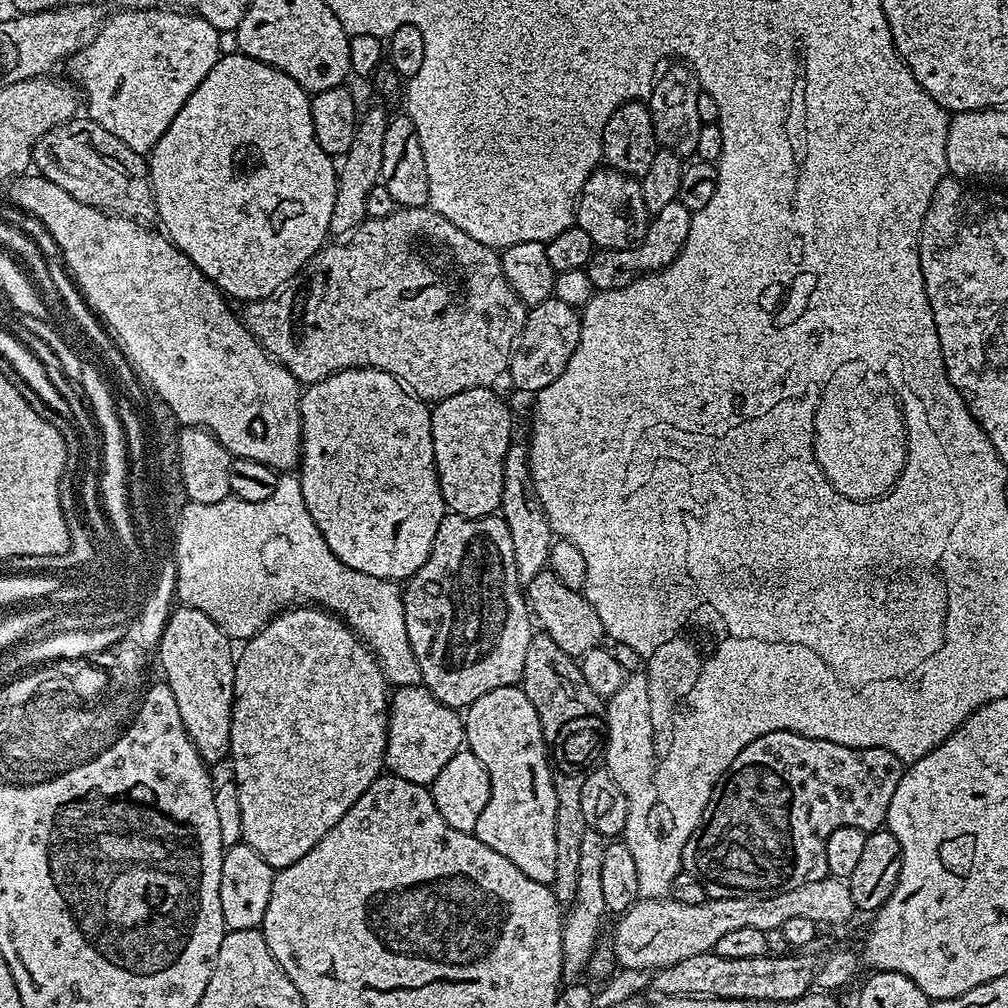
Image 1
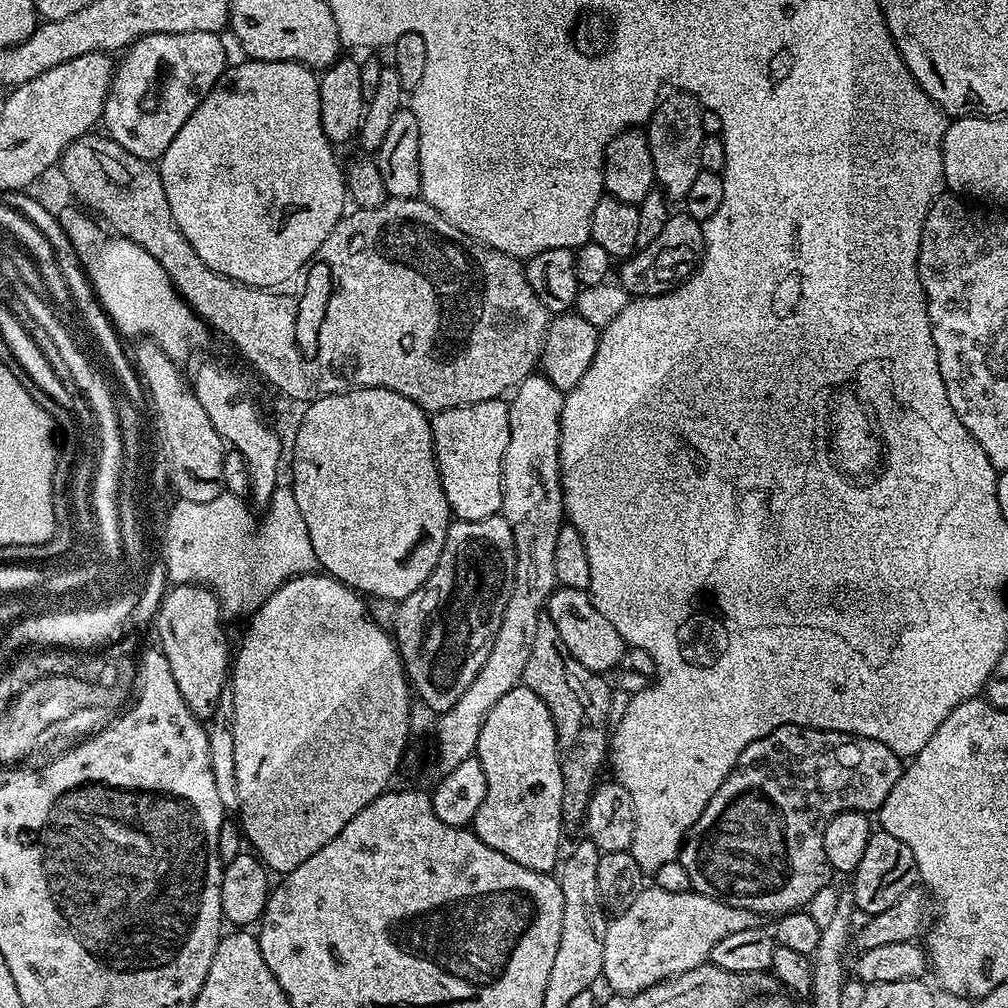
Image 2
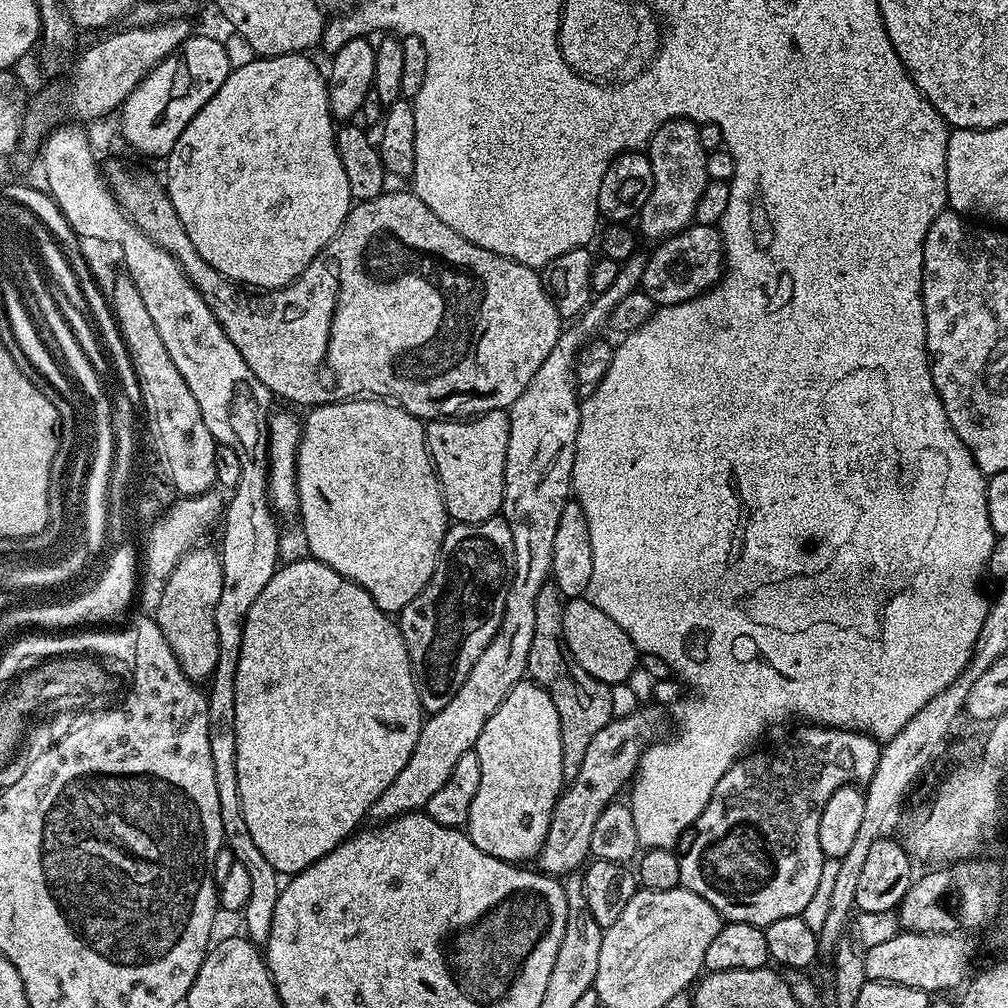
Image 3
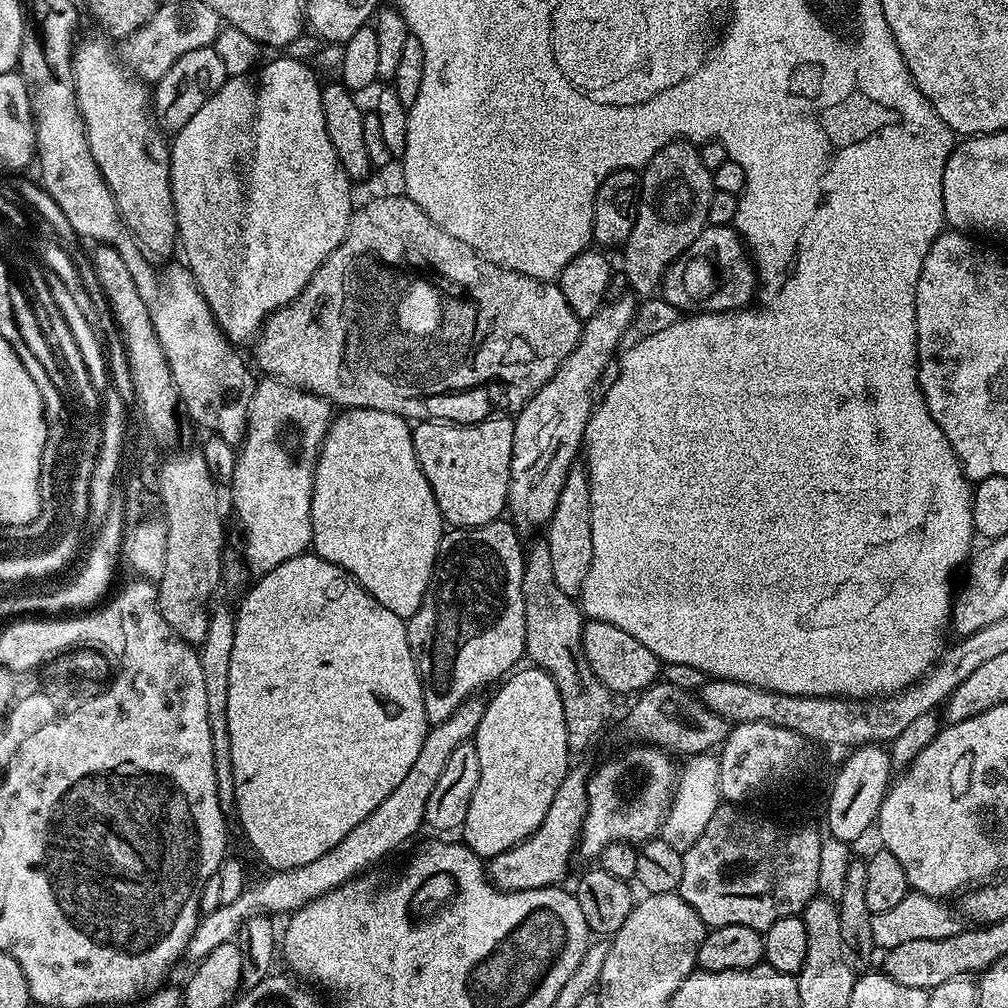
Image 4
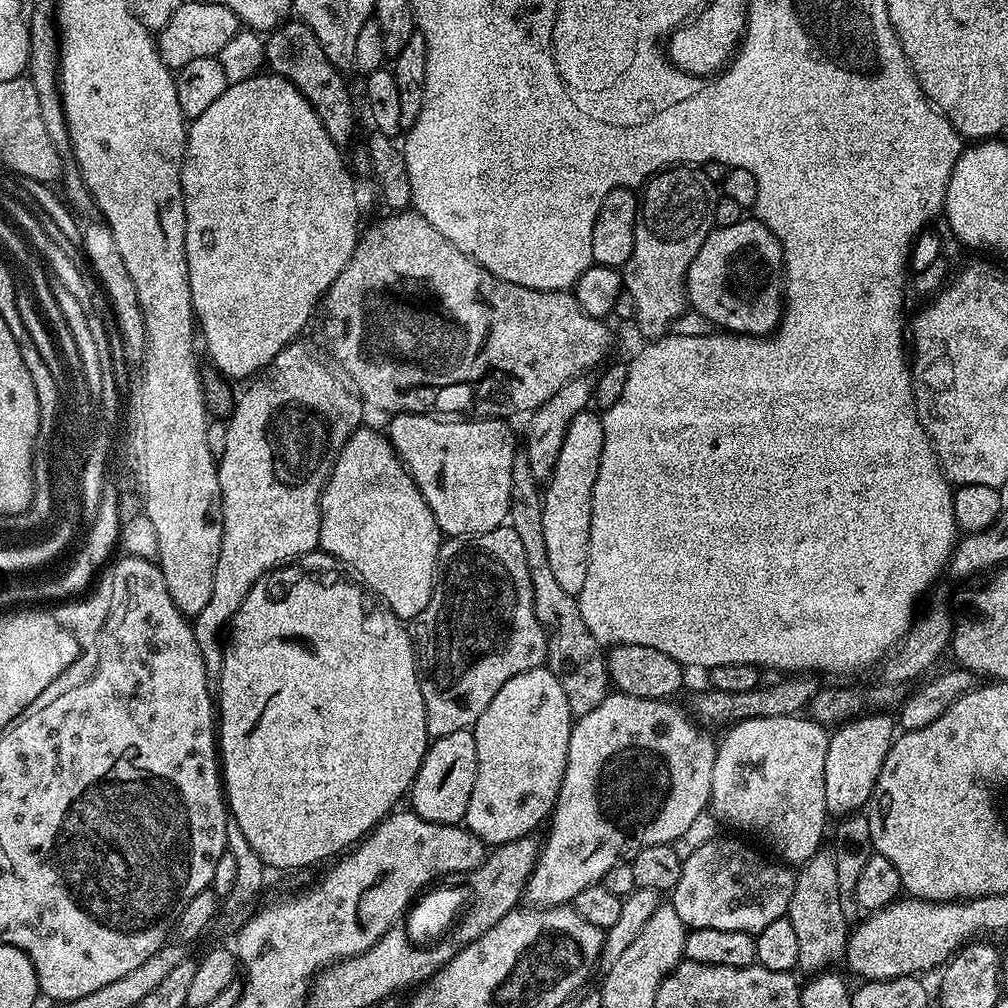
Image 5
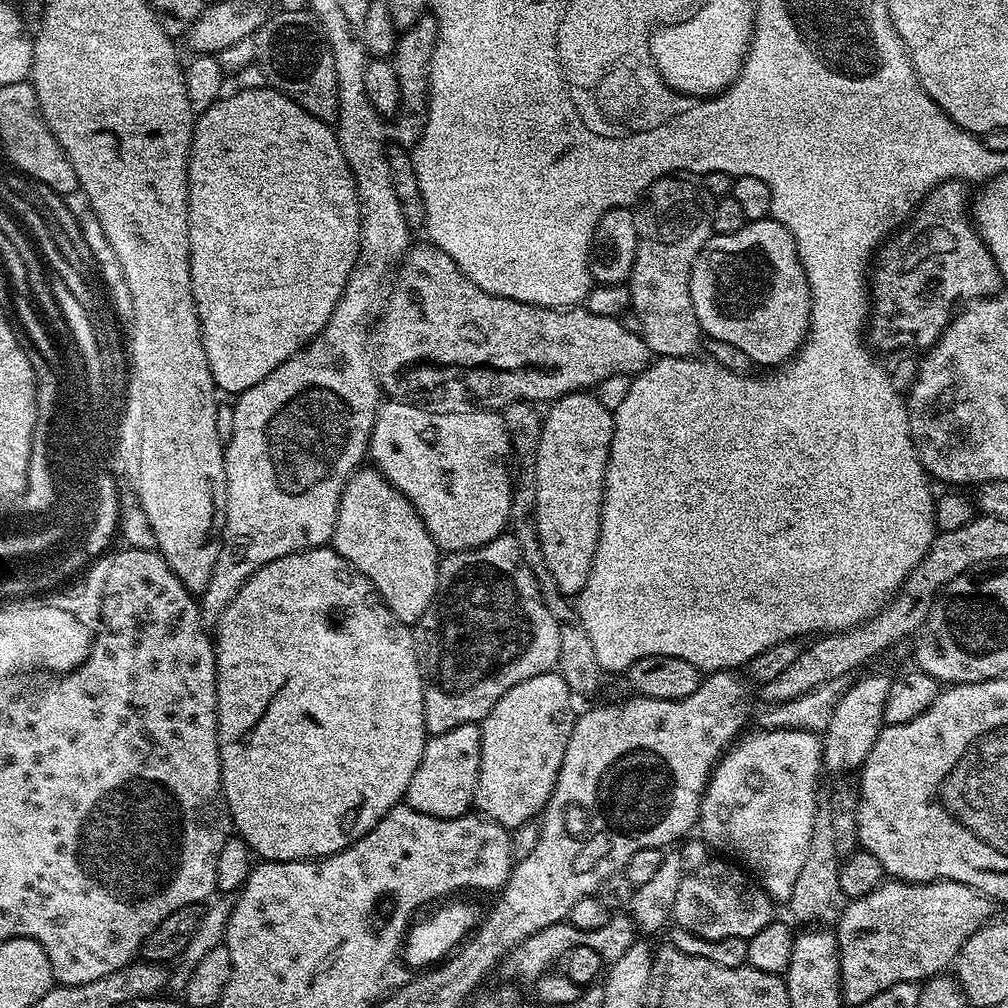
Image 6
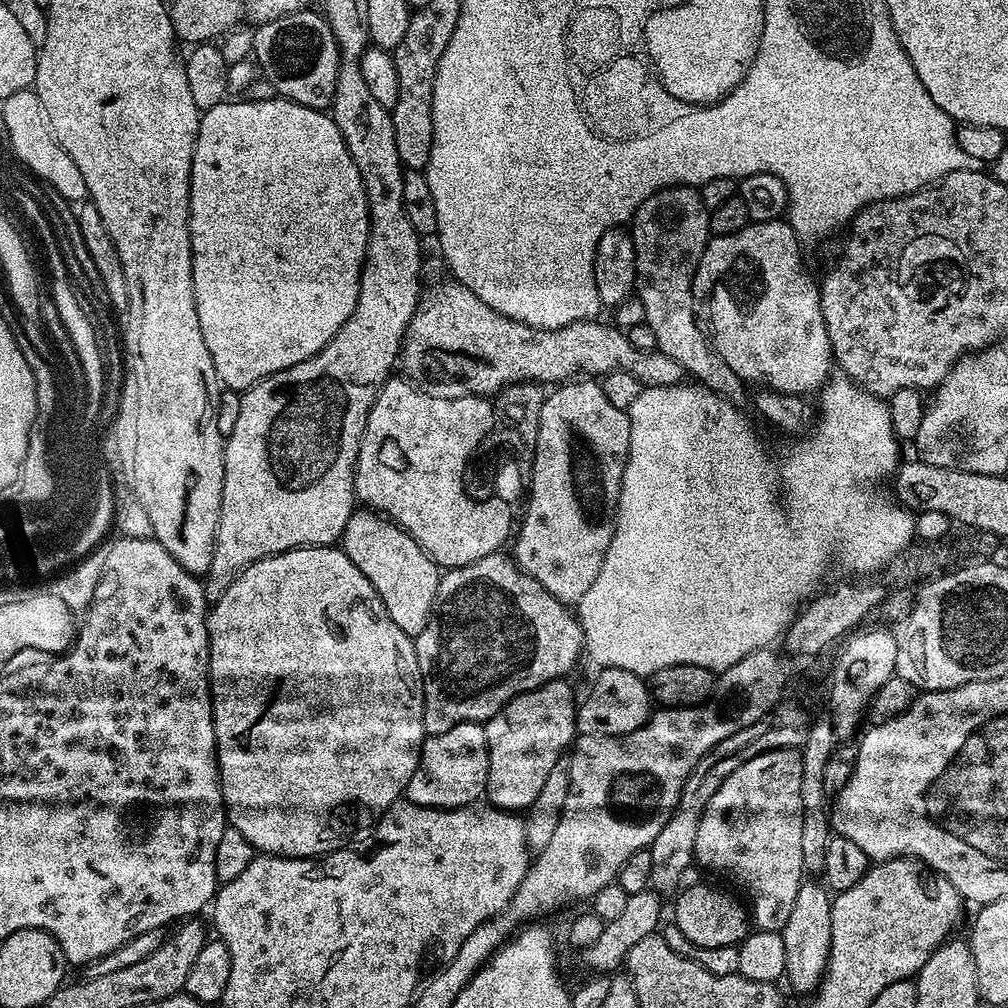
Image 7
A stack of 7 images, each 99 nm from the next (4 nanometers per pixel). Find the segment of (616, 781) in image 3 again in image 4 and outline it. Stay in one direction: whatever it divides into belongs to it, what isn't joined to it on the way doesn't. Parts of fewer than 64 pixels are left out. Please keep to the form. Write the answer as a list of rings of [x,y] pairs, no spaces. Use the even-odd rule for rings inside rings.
[[[657,682],[639,693],[635,700],[636,705],[629,710],[624,720],[633,741],[651,744],[669,754],[681,752],[681,757],[687,758],[719,749],[728,737],[730,721],[714,714],[714,710],[704,705],[695,691]],[[569,767],[567,774],[562,778],[562,786],[558,786],[554,799],[546,809],[546,818],[542,818],[542,826],[538,826],[534,834],[518,842],[518,846],[510,846],[510,850],[502,850],[502,854],[487,861],[486,875],[495,888],[501,888],[503,892],[517,892],[551,888],[563,881],[560,879],[567,874],[568,867],[572,864],[572,852],[574,856],[586,818],[589,775],[587,767]]]

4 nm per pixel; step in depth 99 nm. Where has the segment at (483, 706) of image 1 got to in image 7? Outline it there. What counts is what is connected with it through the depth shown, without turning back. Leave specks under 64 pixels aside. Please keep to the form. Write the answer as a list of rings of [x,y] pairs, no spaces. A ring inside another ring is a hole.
[[[567,679],[551,680],[541,688],[530,690],[516,696],[497,716],[484,724],[484,733],[488,743],[488,787],[487,803],[494,808],[503,808],[506,812],[519,813],[520,808],[528,808],[544,792],[556,763],[571,749],[578,733],[576,731],[576,709],[578,696],[572,693]]]

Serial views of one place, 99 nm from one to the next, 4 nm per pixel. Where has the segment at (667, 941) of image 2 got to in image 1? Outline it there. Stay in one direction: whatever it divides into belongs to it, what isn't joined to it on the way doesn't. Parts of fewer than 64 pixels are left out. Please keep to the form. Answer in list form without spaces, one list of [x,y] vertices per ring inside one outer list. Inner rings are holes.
[[[825,875],[818,882],[802,882],[802,886],[794,886],[794,890],[742,898],[709,898],[698,906],[686,906],[671,898],[641,898],[619,917],[614,955],[621,969],[648,972],[665,968],[674,962],[682,962],[682,958],[691,958],[694,954],[711,952],[715,949],[718,938],[723,938],[734,930],[749,928],[766,933],[781,928],[789,918],[810,918],[810,922],[818,926],[844,924],[856,911],[847,883],[830,875]]]

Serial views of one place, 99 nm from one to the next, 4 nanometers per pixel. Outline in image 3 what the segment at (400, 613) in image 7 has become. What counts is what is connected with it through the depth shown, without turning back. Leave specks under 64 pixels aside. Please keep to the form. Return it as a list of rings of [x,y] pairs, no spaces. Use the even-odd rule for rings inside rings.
[[[384,398],[318,404],[309,412],[300,429],[296,485],[300,499],[298,524],[306,534],[311,559],[320,560],[362,586],[382,611],[399,614],[430,582],[444,533],[450,527],[440,480],[428,453],[425,421]]]

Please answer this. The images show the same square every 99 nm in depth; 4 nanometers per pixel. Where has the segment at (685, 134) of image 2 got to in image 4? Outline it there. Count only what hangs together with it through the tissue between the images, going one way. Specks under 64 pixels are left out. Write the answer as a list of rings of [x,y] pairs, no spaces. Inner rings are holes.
[[[679,138],[670,140],[662,150],[658,150],[658,154],[654,154],[654,158],[650,158],[648,164],[644,165],[634,230],[630,230],[630,238],[622,245],[622,271],[629,280],[629,289],[635,292],[637,297],[651,297],[663,282],[668,267],[690,247],[694,238],[698,238],[698,234],[702,234],[704,228],[709,227],[708,215],[713,191],[712,174],[706,170],[706,166],[702,166],[700,149],[695,143]]]

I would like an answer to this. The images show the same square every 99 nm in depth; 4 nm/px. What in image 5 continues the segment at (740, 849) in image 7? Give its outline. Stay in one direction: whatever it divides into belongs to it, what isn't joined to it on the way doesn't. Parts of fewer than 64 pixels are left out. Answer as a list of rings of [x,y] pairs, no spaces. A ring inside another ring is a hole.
[[[804,714],[795,716],[779,716],[778,718],[750,718],[737,724],[731,725],[723,733],[724,737],[719,737],[716,757],[714,758],[714,778],[710,782],[710,812],[715,816],[721,825],[729,824],[732,828],[737,828],[740,832],[753,832],[756,836],[761,836],[764,840],[772,843],[772,848],[777,852],[779,859],[788,866],[799,866],[806,863],[813,854],[821,851],[824,840],[824,823],[830,820],[830,813],[826,806],[826,778],[824,777],[824,767],[826,766],[826,750],[828,749],[829,729]]]

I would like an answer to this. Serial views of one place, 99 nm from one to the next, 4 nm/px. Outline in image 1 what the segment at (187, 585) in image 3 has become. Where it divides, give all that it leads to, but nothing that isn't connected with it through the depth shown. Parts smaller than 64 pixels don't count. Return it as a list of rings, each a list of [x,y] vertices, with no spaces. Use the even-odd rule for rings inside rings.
[[[176,606],[168,614],[164,633],[161,636],[158,649],[160,664],[164,667],[163,683],[170,686],[174,698],[178,702],[178,714],[182,714],[182,726],[186,726],[186,734],[194,742],[198,754],[204,763],[215,766],[219,760],[227,761],[230,753],[230,726],[232,725],[232,699],[234,698],[234,644],[216,623],[202,610],[194,610]]]

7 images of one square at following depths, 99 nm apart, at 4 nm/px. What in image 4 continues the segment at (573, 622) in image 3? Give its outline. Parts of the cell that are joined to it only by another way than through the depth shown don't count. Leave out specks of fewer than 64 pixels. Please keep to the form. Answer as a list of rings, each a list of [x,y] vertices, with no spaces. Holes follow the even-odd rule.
[[[588,620],[582,630],[582,650],[586,654],[586,662],[592,673],[613,694],[619,692],[639,694],[657,683],[662,672],[662,662],[653,652],[646,650],[646,646],[638,642],[638,638],[626,634],[626,630],[618,630],[618,626],[610,626],[610,622]]]

